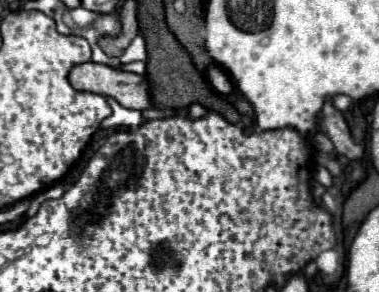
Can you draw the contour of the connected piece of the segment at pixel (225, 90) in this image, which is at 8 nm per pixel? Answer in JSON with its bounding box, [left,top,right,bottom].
[209,66,231,94]

